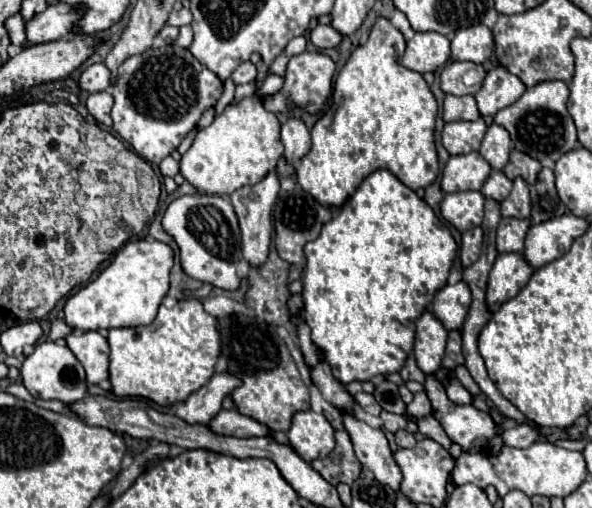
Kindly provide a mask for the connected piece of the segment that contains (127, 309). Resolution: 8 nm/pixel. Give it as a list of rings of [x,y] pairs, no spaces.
[[[131,240],[113,258],[113,262],[65,304],[65,322],[75,330],[109,330],[121,326],[141,326],[155,320],[157,308],[169,292],[169,276],[175,264],[175,252],[159,240]]]

